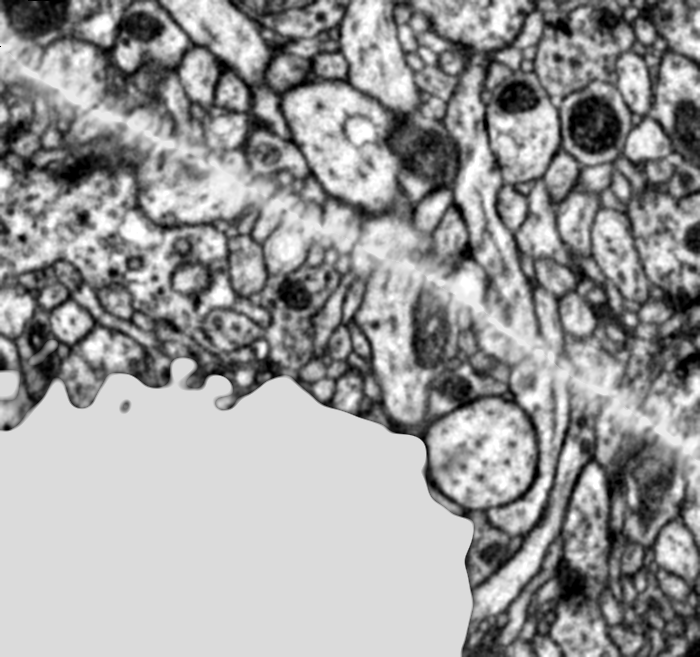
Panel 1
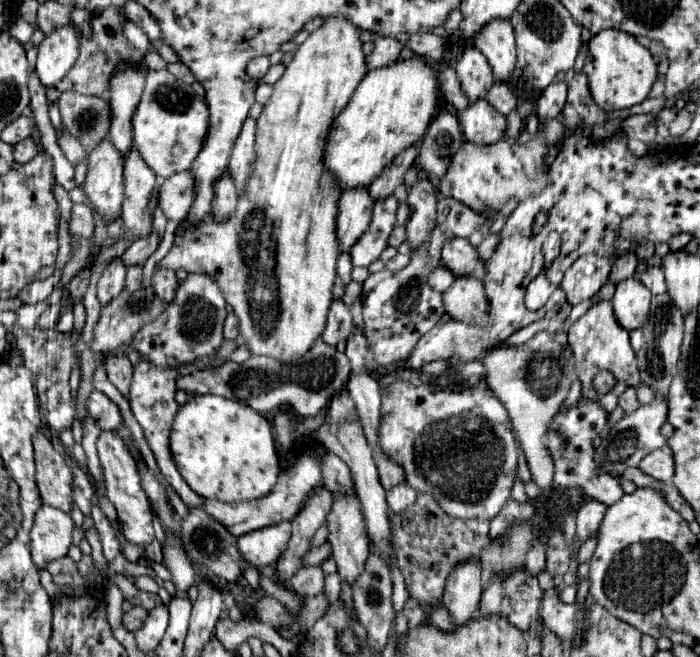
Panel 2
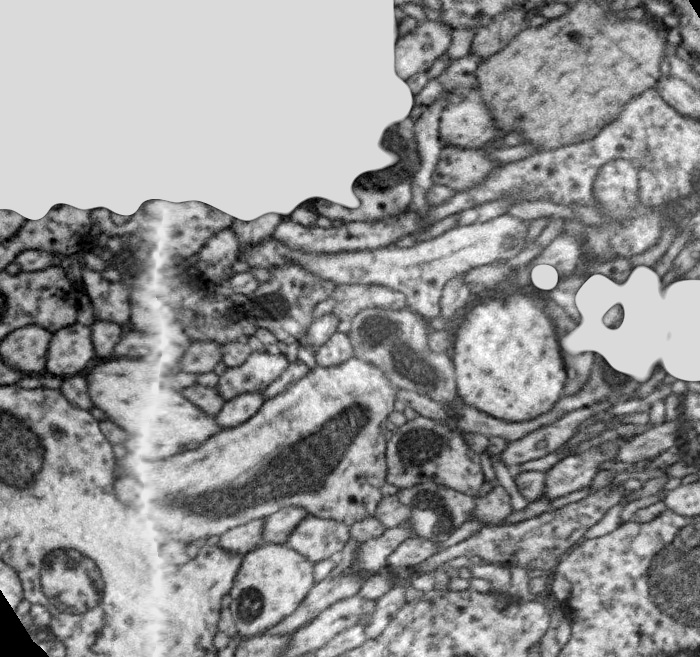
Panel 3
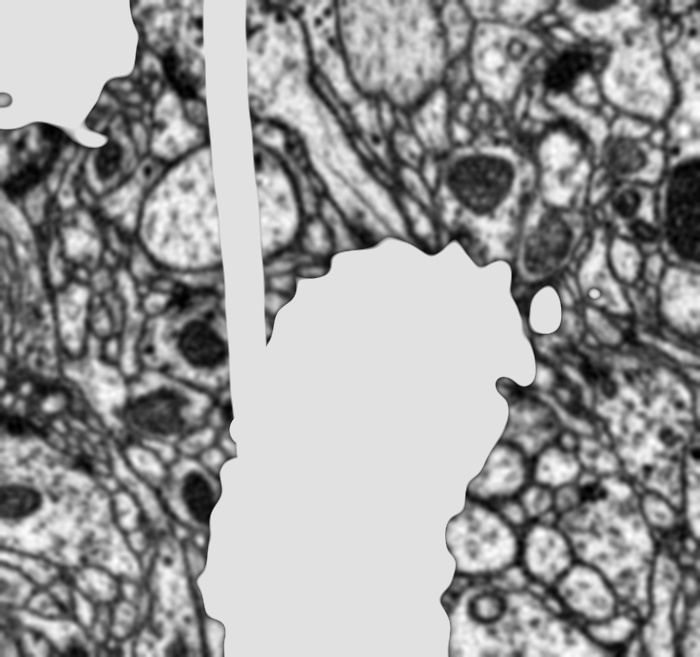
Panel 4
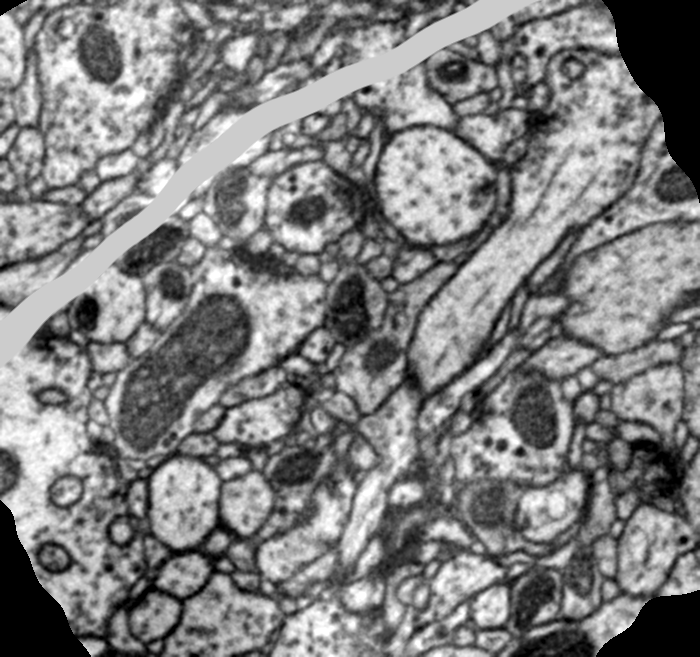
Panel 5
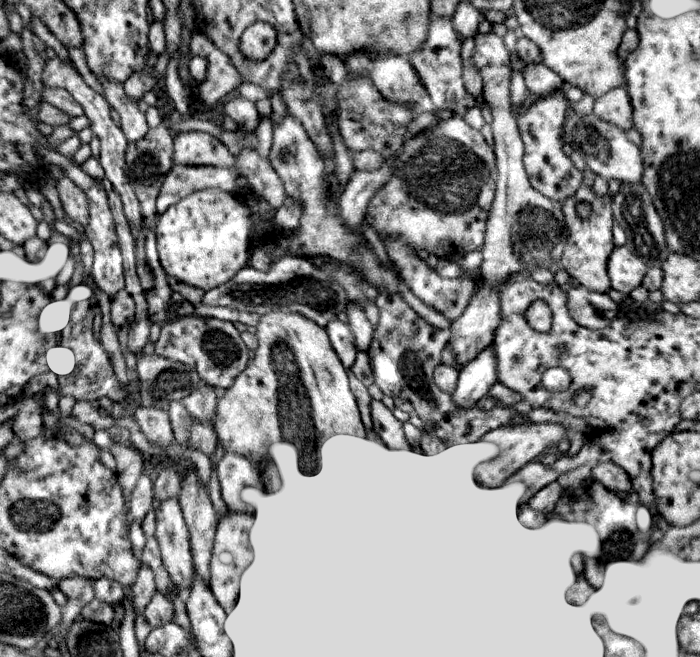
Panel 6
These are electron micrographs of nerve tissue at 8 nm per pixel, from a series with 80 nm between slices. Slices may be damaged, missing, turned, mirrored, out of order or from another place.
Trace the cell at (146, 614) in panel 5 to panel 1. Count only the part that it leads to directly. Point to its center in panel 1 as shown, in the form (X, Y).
(199, 72)

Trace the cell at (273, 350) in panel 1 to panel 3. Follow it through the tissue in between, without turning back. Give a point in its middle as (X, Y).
(217, 313)

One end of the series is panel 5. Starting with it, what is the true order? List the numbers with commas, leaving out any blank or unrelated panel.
5, 4, 3, 6, 2, 1

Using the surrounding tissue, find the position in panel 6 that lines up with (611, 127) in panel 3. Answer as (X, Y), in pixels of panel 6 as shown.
(295, 8)

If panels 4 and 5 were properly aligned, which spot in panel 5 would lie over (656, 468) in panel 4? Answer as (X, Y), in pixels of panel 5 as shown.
(294, 651)

